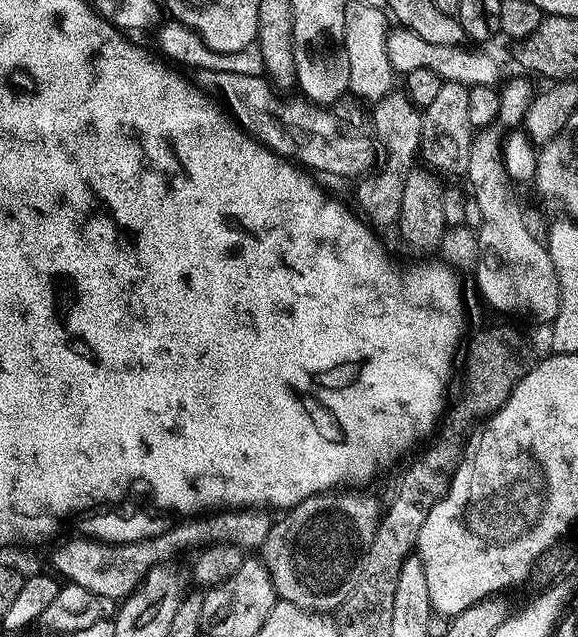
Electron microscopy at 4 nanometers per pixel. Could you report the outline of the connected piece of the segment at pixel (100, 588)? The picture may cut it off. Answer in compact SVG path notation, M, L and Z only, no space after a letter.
M226 508L215 514L218 514L215 518L194 516L189 520L179 521L160 536L152 536L139 542L99 542L89 536L74 536L78 538L70 538L67 542L60 543L51 552L50 558L59 570L57 573L66 582L80 584L80 588L88 588L88 592L96 592L96 596L121 600L142 583L144 576L153 566L169 563L181 550L186 550L189 546L205 548L215 542L231 542L241 546L243 551L254 552L262 547L264 540L268 540L272 518L266 515L269 513L265 509Z

